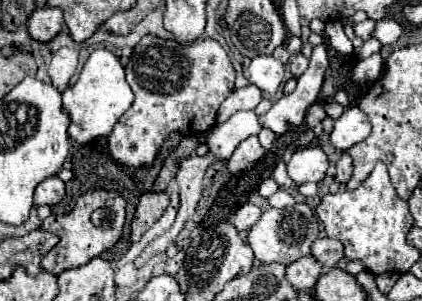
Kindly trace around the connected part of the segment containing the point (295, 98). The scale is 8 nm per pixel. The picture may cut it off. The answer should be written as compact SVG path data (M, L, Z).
M322 42L314 46L314 52L310 56L310 66L298 78L296 90L274 102L274 106L264 116L258 118L260 126L272 130L276 136L282 136L292 128L298 128L306 118L308 106L312 106L318 98L326 68L328 68L328 52L326 44Z

